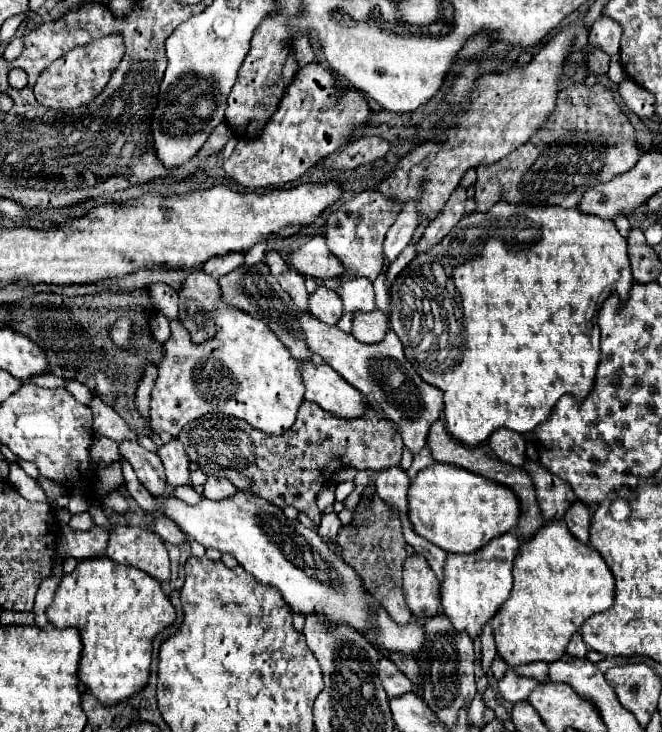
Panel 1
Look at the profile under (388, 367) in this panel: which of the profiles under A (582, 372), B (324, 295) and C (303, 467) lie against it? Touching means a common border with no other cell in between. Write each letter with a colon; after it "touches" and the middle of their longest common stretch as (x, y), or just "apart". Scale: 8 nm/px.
A: touches (422, 377)
B: touches (320, 319)
C: touches (390, 421)

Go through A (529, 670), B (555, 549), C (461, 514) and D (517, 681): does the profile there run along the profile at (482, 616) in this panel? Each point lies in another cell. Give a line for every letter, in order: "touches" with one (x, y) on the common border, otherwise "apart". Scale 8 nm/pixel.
A: apart
B: touches (511, 585)
C: touches (482, 546)
D: apart

